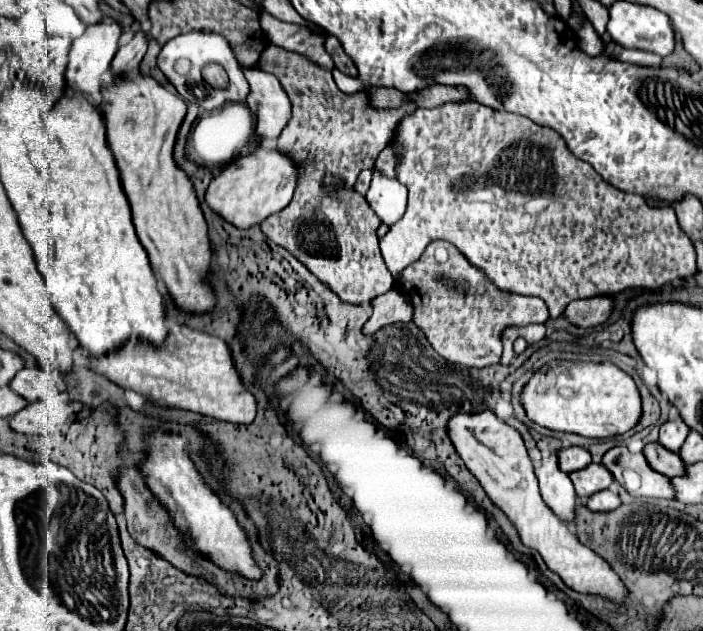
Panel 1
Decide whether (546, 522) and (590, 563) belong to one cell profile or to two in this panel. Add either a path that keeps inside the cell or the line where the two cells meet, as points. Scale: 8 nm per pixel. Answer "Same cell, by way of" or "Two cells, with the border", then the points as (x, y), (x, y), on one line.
Same cell, by way of (567, 554)

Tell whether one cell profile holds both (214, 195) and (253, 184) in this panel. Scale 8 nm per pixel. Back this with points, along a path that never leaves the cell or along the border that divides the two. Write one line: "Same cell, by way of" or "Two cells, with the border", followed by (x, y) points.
Same cell, by way of (233, 183)

